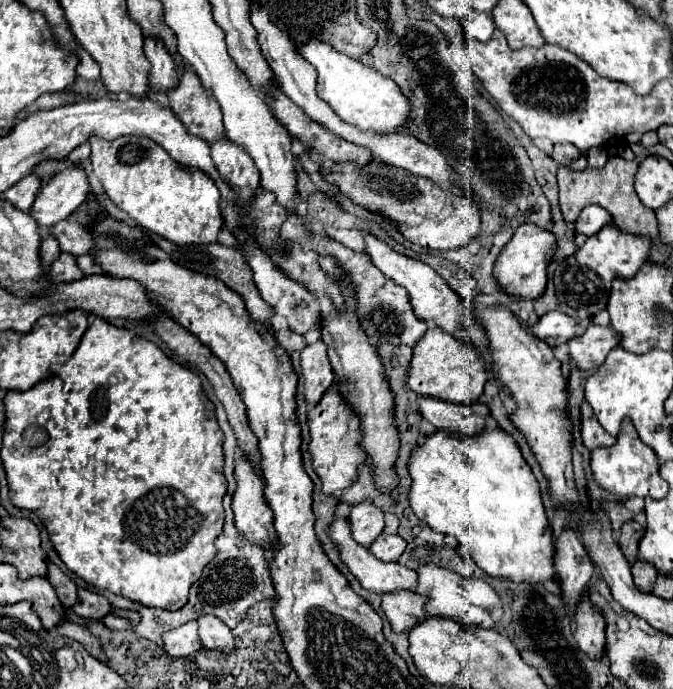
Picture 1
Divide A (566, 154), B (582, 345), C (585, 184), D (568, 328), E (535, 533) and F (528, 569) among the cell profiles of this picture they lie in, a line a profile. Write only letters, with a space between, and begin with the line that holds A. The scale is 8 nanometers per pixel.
A
B
C
D
E F

